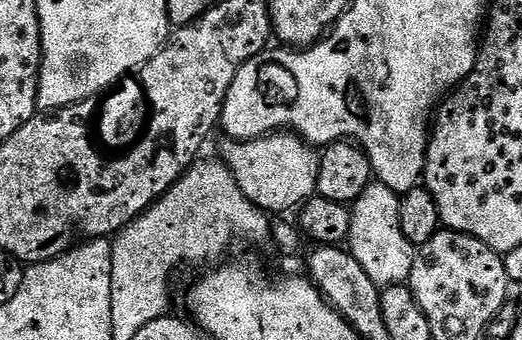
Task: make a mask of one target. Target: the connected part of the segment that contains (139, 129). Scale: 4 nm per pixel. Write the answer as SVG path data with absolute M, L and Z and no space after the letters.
M140 75L124 77L110 89L104 89L99 96L89 98L89 101L93 105L93 117L89 117L87 135L91 135L91 143L95 143L95 147L107 151L109 161L130 157L141 141L149 137L149 129L153 129L153 117L157 117L157 108Z

